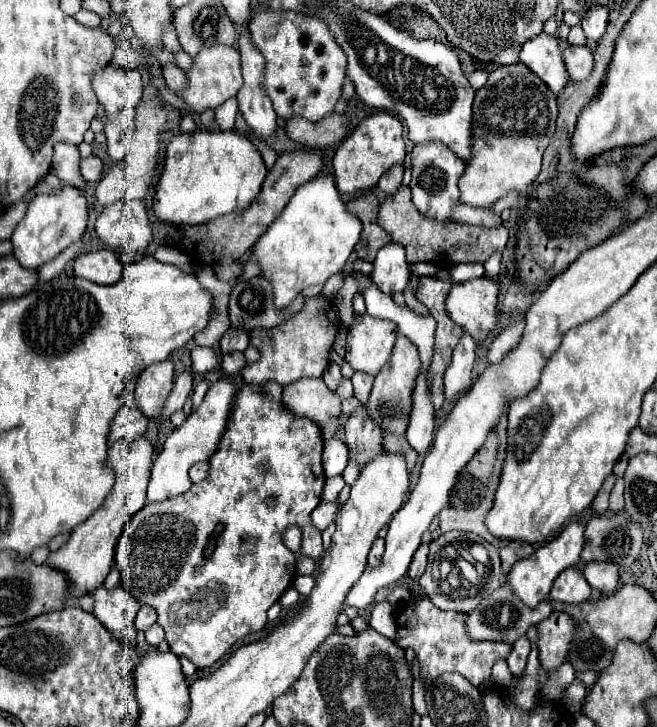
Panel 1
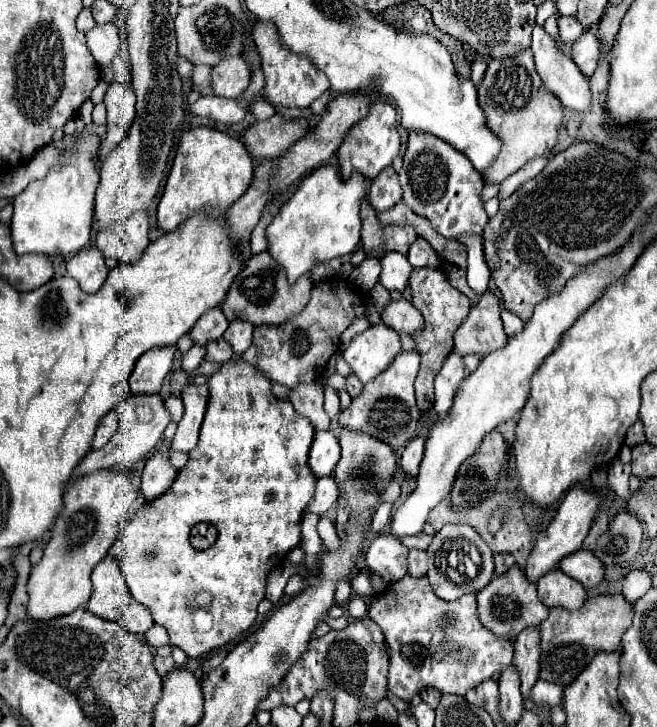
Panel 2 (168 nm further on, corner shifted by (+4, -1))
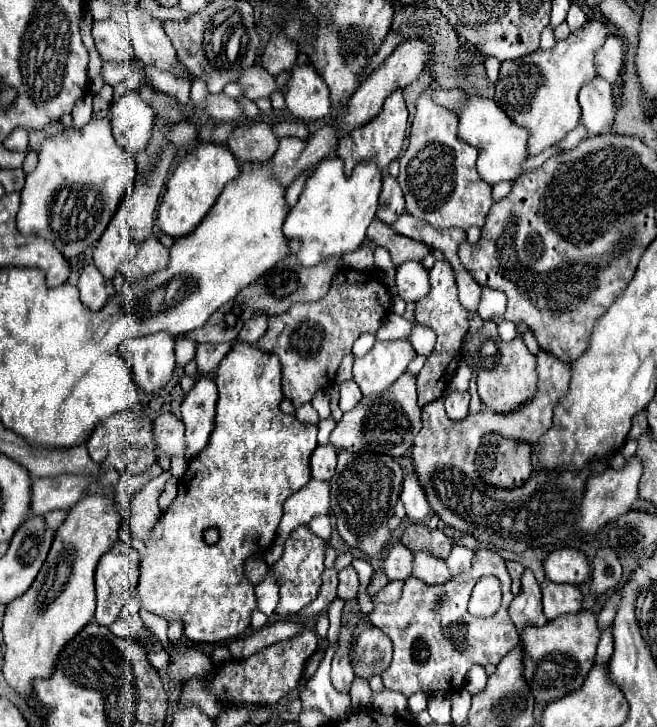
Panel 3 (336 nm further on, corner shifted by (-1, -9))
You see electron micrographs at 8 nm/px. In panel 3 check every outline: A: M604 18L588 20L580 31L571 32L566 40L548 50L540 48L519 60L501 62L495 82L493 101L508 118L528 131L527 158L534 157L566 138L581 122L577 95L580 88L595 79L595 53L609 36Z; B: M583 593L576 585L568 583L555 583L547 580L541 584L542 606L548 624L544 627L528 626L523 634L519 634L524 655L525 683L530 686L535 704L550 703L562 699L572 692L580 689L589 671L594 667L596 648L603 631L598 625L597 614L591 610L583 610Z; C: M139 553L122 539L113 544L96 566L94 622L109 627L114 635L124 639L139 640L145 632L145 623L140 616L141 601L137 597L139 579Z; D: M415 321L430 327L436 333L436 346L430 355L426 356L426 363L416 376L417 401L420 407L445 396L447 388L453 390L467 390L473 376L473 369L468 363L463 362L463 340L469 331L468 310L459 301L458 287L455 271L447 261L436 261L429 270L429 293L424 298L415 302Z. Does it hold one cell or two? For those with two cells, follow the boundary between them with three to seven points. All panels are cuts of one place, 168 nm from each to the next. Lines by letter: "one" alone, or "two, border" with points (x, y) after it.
A: one
B: two, border (582, 610), (561, 614), (549, 620)
C: two, border (136, 596), (134, 595), (123, 606), (109, 628)
D: two, border (462, 360), (448, 383), (449, 387)

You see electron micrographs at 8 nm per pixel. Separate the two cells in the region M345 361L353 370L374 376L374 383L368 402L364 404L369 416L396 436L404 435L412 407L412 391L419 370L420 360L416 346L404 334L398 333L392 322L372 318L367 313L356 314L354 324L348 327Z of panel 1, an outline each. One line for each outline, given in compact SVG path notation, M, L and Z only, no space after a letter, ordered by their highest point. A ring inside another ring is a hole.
M356 314L354 324L348 327L344 359L353 370L375 377L389 361L397 334L392 322Z
M397 334L391 356L383 369L374 377L374 383L368 402L364 404L369 416L381 426L382 431L389 430L396 436L404 435L409 422L412 407L412 391L419 370L420 360L417 357L416 346L408 341L404 334Z

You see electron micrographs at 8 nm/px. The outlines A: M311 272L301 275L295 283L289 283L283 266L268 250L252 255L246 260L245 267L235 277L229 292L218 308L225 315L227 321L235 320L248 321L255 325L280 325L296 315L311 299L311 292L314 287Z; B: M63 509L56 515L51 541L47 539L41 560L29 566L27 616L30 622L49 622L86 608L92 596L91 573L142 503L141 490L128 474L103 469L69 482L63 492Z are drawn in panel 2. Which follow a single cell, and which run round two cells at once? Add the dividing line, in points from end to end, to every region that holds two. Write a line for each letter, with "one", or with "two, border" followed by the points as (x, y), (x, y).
A: one
B: one

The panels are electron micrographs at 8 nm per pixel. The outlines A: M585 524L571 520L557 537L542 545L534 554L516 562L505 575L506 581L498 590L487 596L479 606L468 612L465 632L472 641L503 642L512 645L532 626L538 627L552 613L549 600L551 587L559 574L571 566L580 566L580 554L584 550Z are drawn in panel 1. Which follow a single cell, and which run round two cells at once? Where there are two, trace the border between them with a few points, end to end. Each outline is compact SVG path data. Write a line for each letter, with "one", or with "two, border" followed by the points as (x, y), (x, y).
A: two, border (505, 582), (510, 592), (528, 608), (533, 608), (541, 601), (548, 600)

